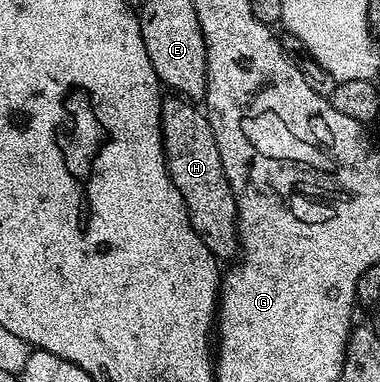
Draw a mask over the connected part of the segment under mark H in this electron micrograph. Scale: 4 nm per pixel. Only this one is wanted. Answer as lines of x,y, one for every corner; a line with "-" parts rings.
167,95
162,98
159,107
159,129
163,132
163,155
167,158
167,170
177,191
181,191
193,231
197,231
215,258
234,258
240,252
237,236
239,212
233,187
229,187
225,167
221,167
221,155
217,151
211,118
186,97

